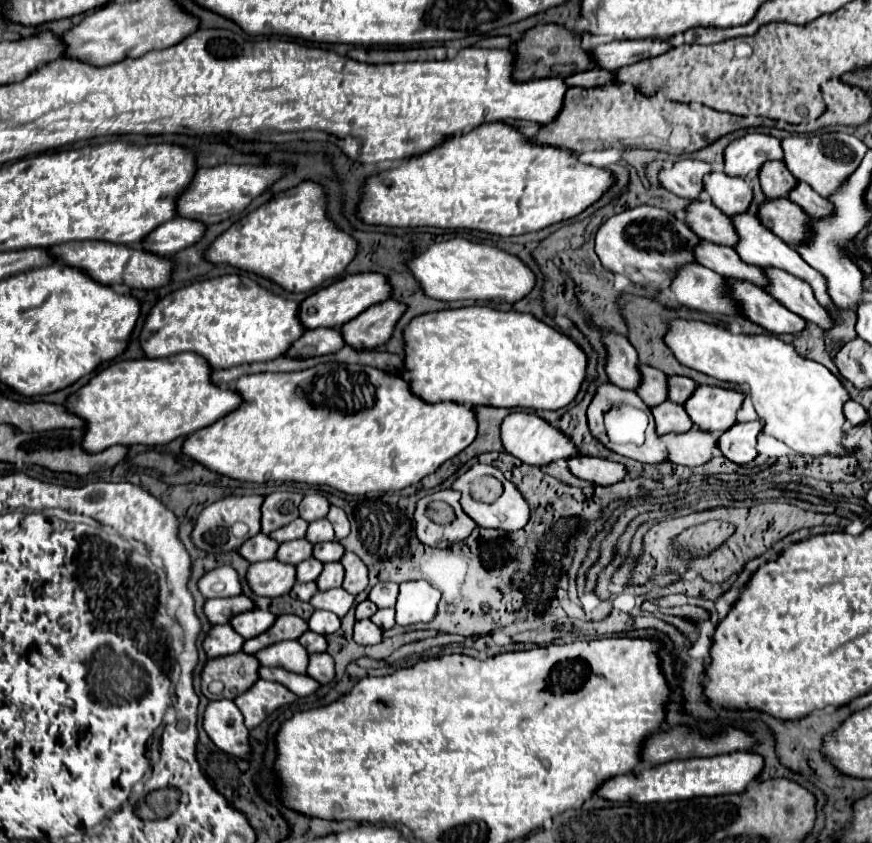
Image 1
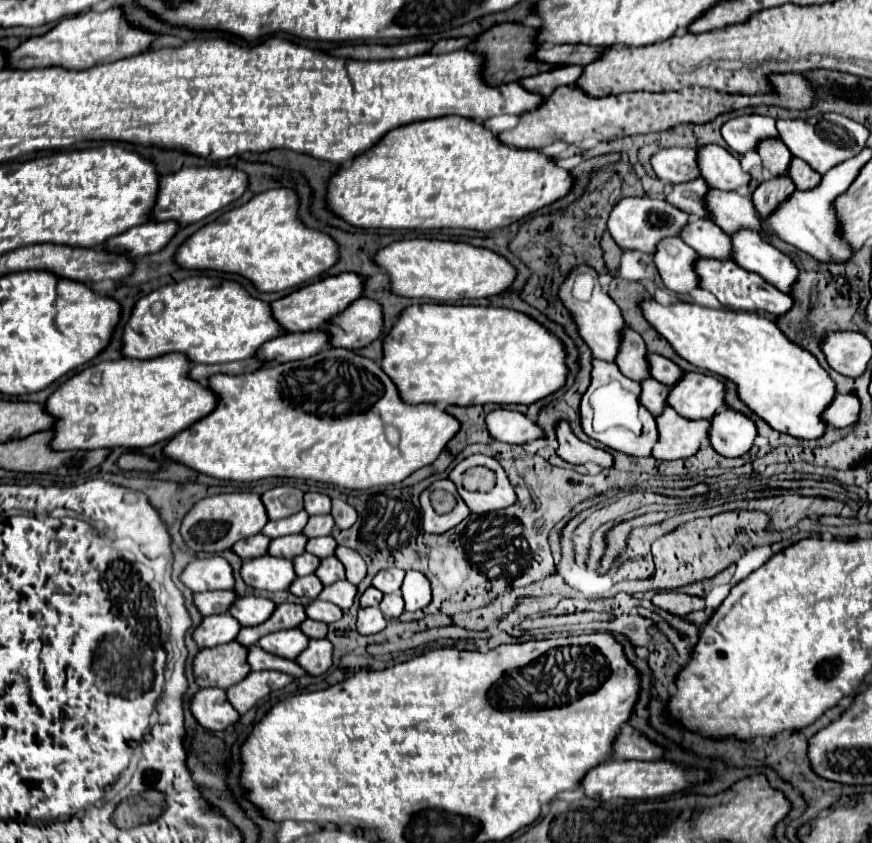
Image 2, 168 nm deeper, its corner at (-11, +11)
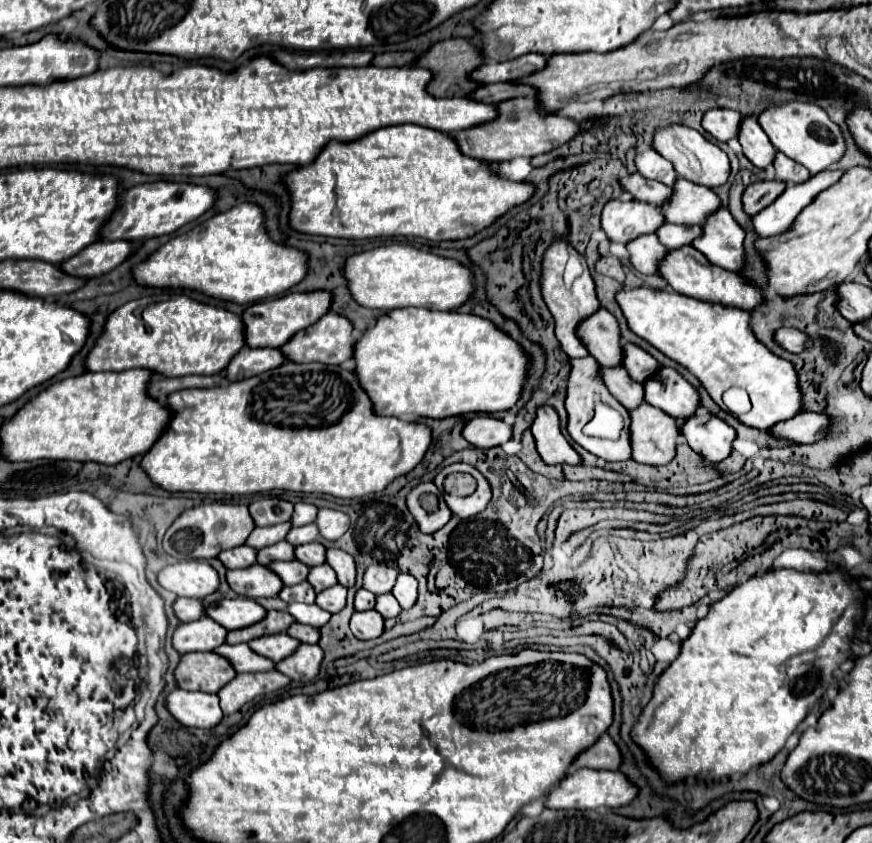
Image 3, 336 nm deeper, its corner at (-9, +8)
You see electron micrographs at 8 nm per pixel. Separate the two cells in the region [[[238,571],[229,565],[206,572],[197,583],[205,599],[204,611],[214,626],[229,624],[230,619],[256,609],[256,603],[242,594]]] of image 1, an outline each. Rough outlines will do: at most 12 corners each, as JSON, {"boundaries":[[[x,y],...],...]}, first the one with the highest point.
{"boundaries":[[[229,565],[206,572],[197,583],[205,599],[242,594]],[[246,595],[210,598],[205,615],[214,626],[256,609]]]}

